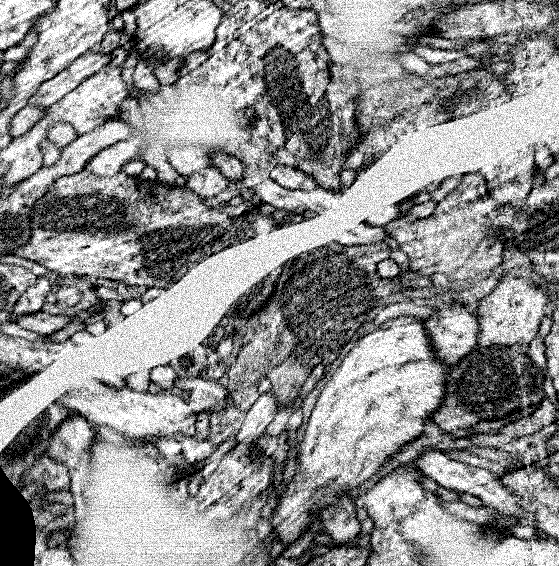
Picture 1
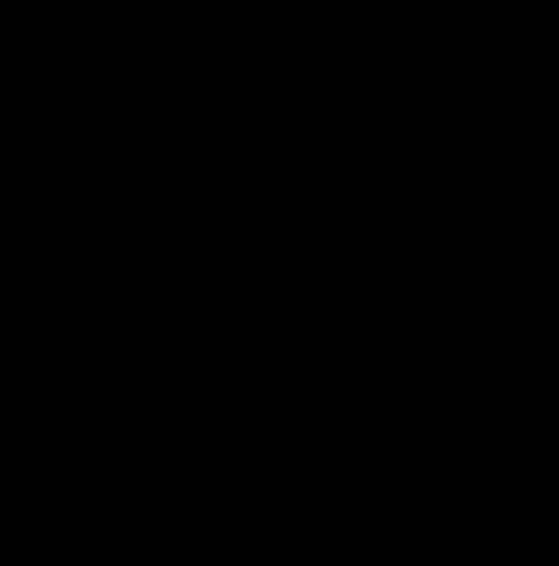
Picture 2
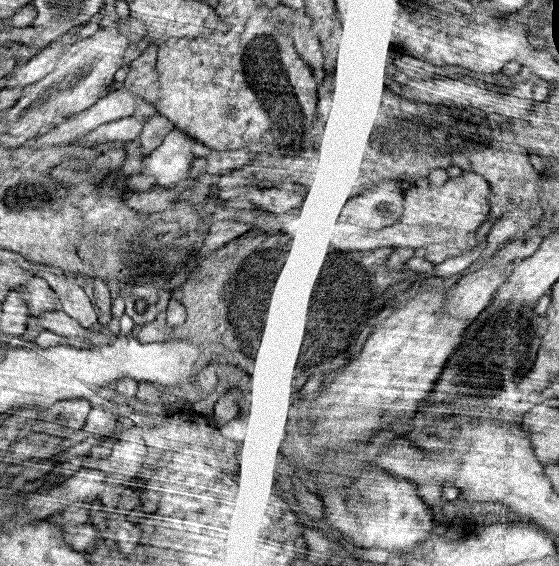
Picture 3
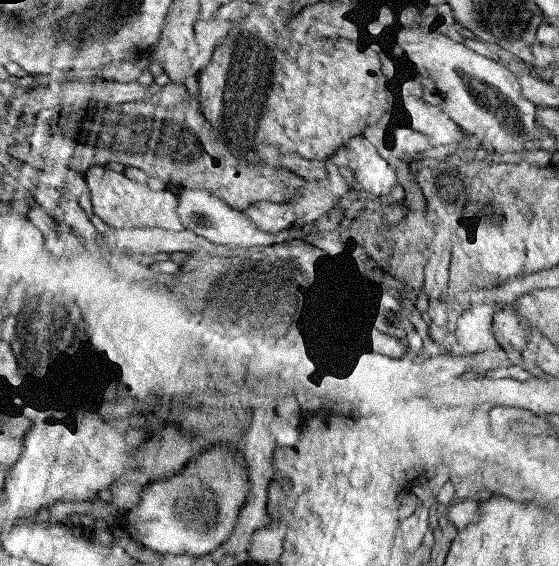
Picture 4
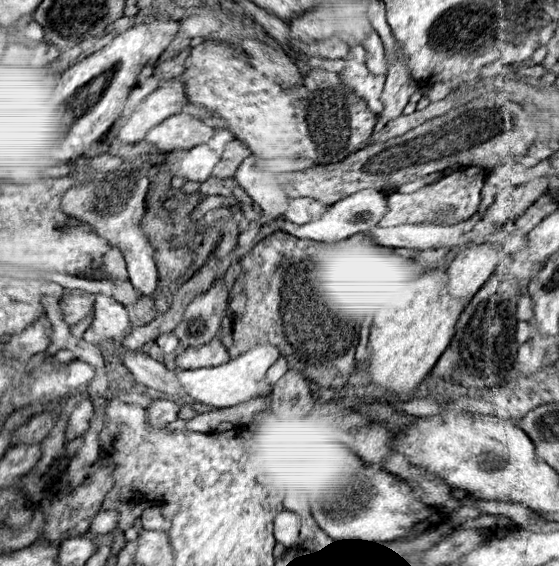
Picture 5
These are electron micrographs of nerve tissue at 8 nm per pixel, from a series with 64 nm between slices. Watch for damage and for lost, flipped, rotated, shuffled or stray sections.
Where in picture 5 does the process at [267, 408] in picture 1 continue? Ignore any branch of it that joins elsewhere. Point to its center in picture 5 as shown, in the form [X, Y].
[279, 369]

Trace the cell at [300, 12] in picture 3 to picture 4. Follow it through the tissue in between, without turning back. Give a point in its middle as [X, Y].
[234, 10]

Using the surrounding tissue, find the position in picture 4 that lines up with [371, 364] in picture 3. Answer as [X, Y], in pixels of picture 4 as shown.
[177, 348]

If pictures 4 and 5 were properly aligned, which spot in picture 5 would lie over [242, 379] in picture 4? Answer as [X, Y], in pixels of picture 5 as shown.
[314, 394]

